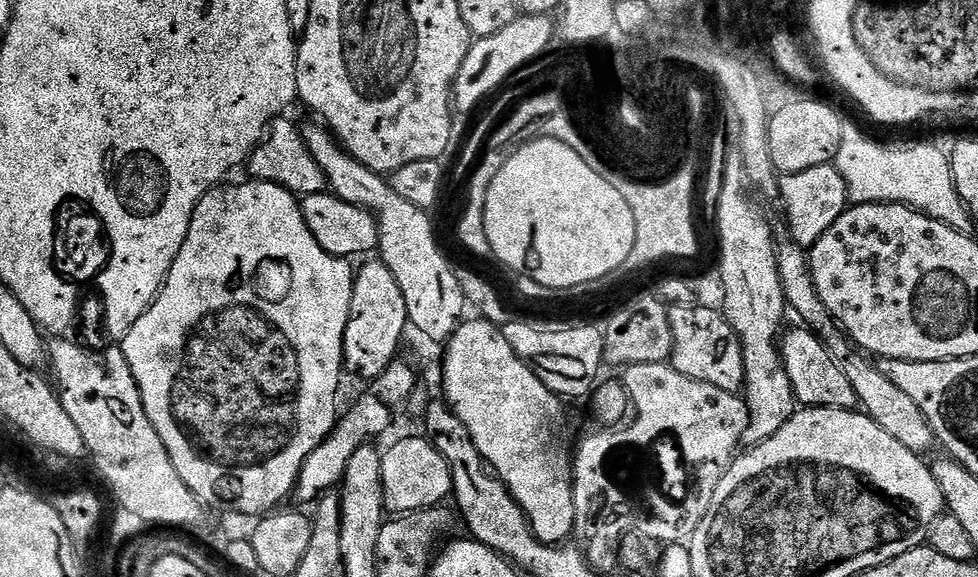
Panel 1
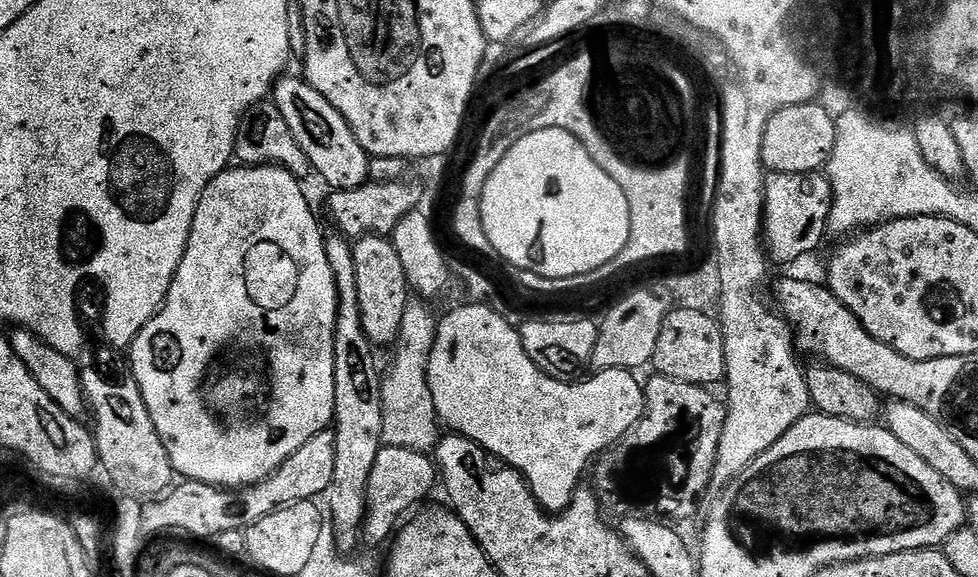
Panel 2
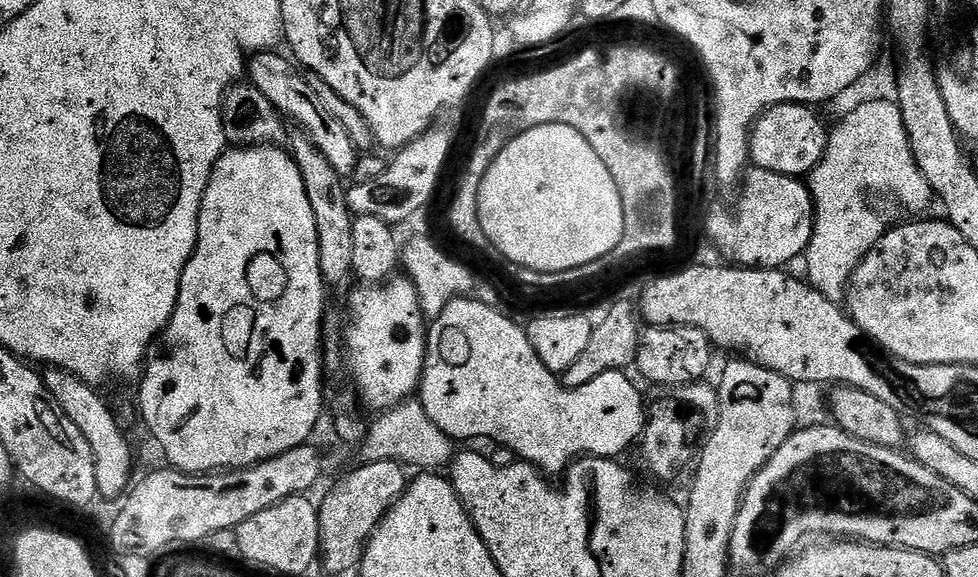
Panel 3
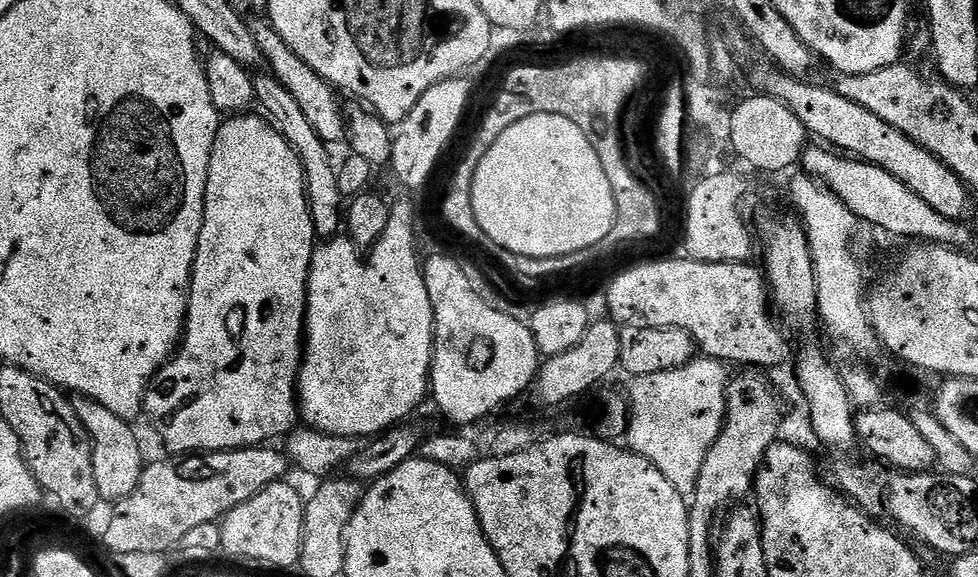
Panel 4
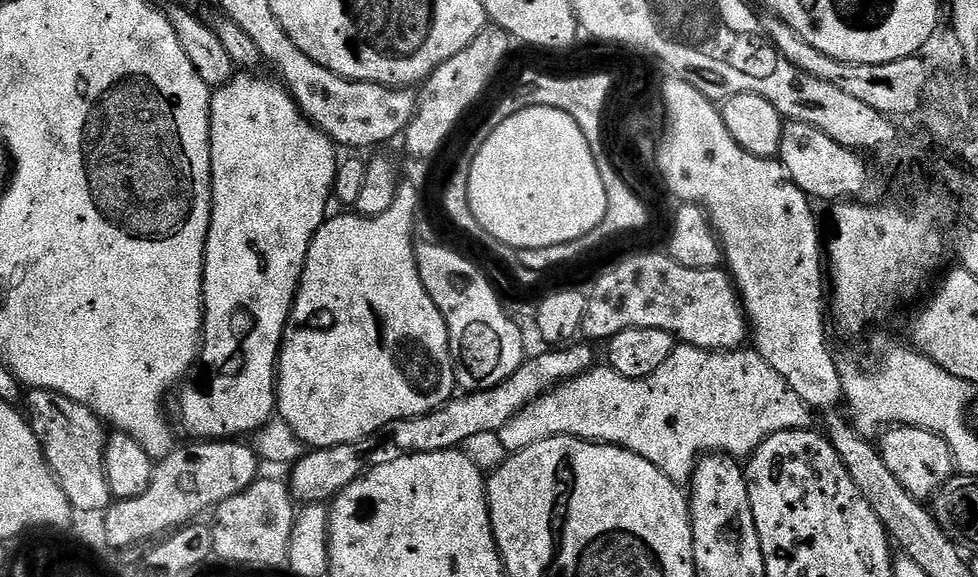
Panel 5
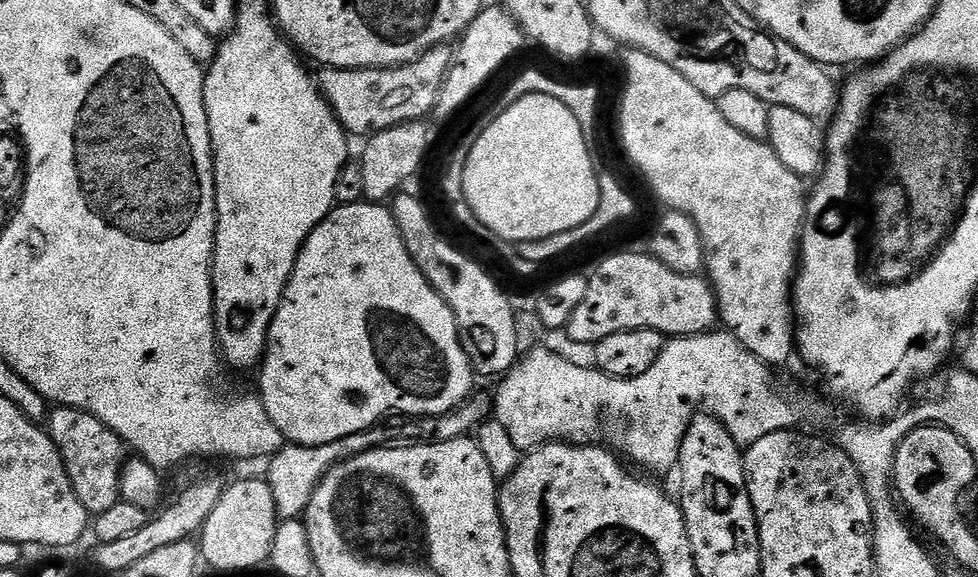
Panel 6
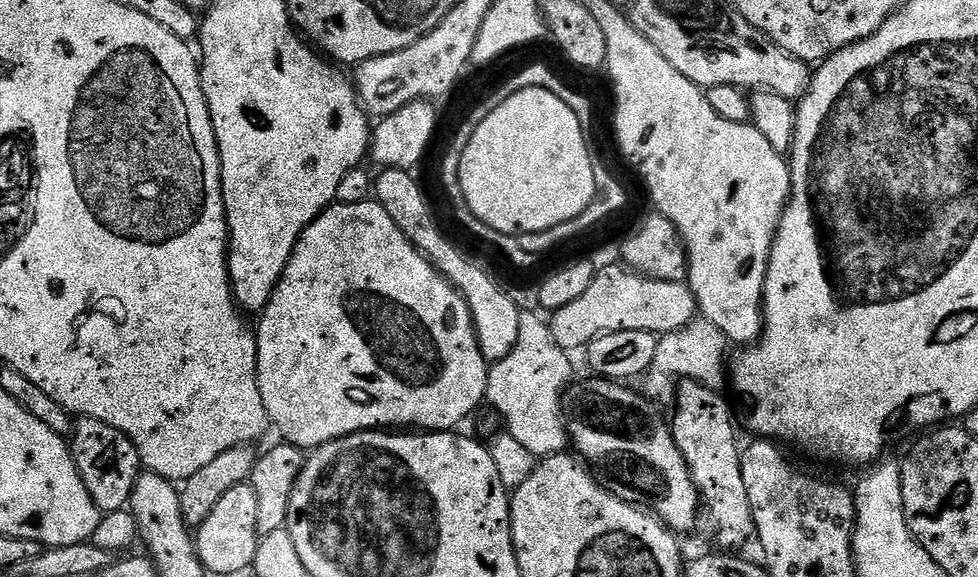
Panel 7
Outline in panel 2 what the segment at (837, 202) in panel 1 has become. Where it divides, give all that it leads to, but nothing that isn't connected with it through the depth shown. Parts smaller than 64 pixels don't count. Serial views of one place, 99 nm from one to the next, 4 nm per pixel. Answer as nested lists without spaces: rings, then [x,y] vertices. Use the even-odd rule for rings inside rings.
[[[823,171],[786,174],[768,172],[764,177],[764,227],[762,235],[771,263],[792,264],[808,256],[828,232],[832,187]]]

